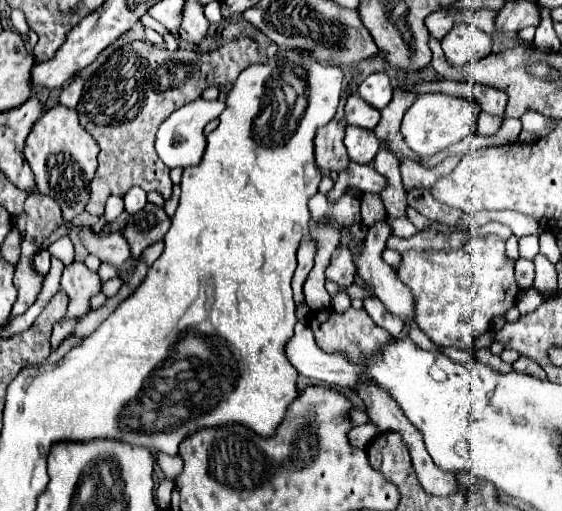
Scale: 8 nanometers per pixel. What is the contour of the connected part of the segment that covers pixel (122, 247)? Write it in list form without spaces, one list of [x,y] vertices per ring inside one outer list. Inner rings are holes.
[[[75,228],[75,230],[77,230],[77,236],[79,236],[81,244],[89,250],[89,254],[95,254],[103,262],[109,262],[109,264],[121,268],[119,276],[123,280],[127,278],[129,270],[133,270],[137,260],[129,258],[129,244],[127,244],[127,240],[123,240],[121,234],[113,232],[113,234],[97,236],[89,228]]]

